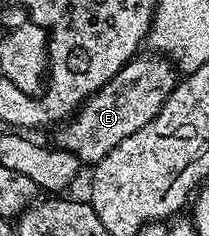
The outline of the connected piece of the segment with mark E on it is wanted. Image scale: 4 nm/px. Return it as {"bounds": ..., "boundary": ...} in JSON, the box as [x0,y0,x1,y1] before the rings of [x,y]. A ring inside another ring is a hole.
{"bounds":[52,56,176,163],"boundary":[[[135,56],[119,73],[112,75],[104,87],[97,89],[73,115],[53,130],[52,141],[57,148],[76,155],[79,162],[97,163],[112,151],[112,147],[124,143],[128,135],[136,135],[144,123],[156,119],[176,84],[176,69],[165,56],[142,56]]]}

